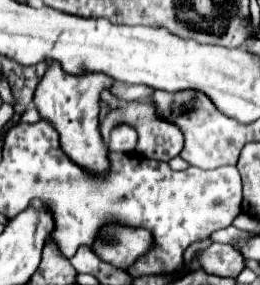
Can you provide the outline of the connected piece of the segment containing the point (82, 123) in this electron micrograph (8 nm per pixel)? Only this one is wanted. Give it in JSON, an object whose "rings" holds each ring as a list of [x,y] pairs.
{"rings":[[[51,63],[33,95],[33,105],[39,109],[41,119],[49,121],[57,129],[63,153],[75,161],[75,165],[83,165],[85,171],[91,171],[91,177],[97,177],[97,173],[109,173],[109,147],[99,133],[99,93],[109,89],[113,83],[111,77],[95,73],[67,75],[61,67]]]}

